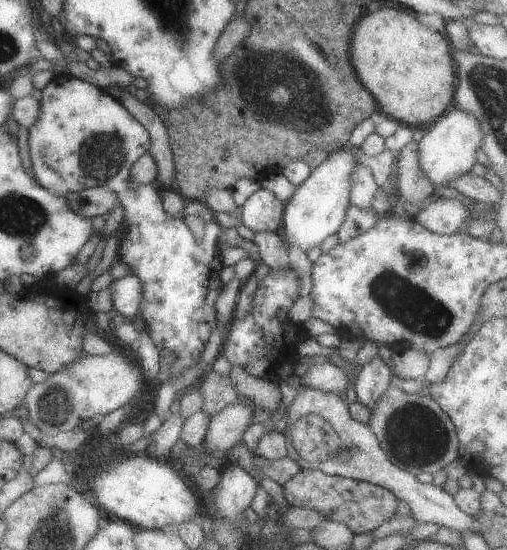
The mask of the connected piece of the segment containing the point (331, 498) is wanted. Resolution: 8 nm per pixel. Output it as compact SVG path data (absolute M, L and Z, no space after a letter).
M300 469L300 472L290 478L283 488L287 504L314 510L322 514L327 521L341 522L352 530L352 534L367 534L373 532L381 524L390 520L398 508L399 500L387 488L370 484L364 480L330 475L318 469Z

